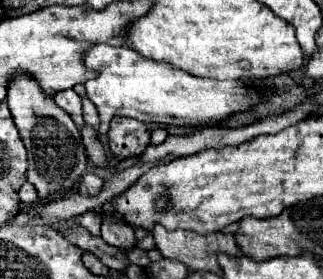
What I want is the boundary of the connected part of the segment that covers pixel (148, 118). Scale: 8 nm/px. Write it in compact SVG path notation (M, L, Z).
M88 44L84 50L84 66L86 70L96 72L96 78L86 80L84 88L98 108L98 130L102 138L108 132L108 122L112 116L128 116L144 124L218 124L234 112L252 108L260 100L260 96L250 90L246 82L196 78L172 66L164 66L162 62L140 58L140 54L128 50L126 46L116 48L110 44Z

